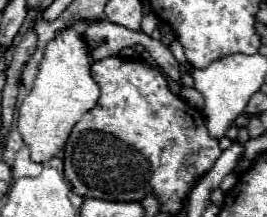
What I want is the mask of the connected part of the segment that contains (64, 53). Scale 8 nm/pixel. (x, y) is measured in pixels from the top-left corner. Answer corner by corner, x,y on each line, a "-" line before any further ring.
63,27
47,43
45,55
39,63
37,79
31,93
25,97
19,109
19,133
25,145
31,151
31,159
45,163
57,153
61,153
73,125
81,119
83,113
93,109
99,101
99,85
91,77
91,51
85,37
75,27

